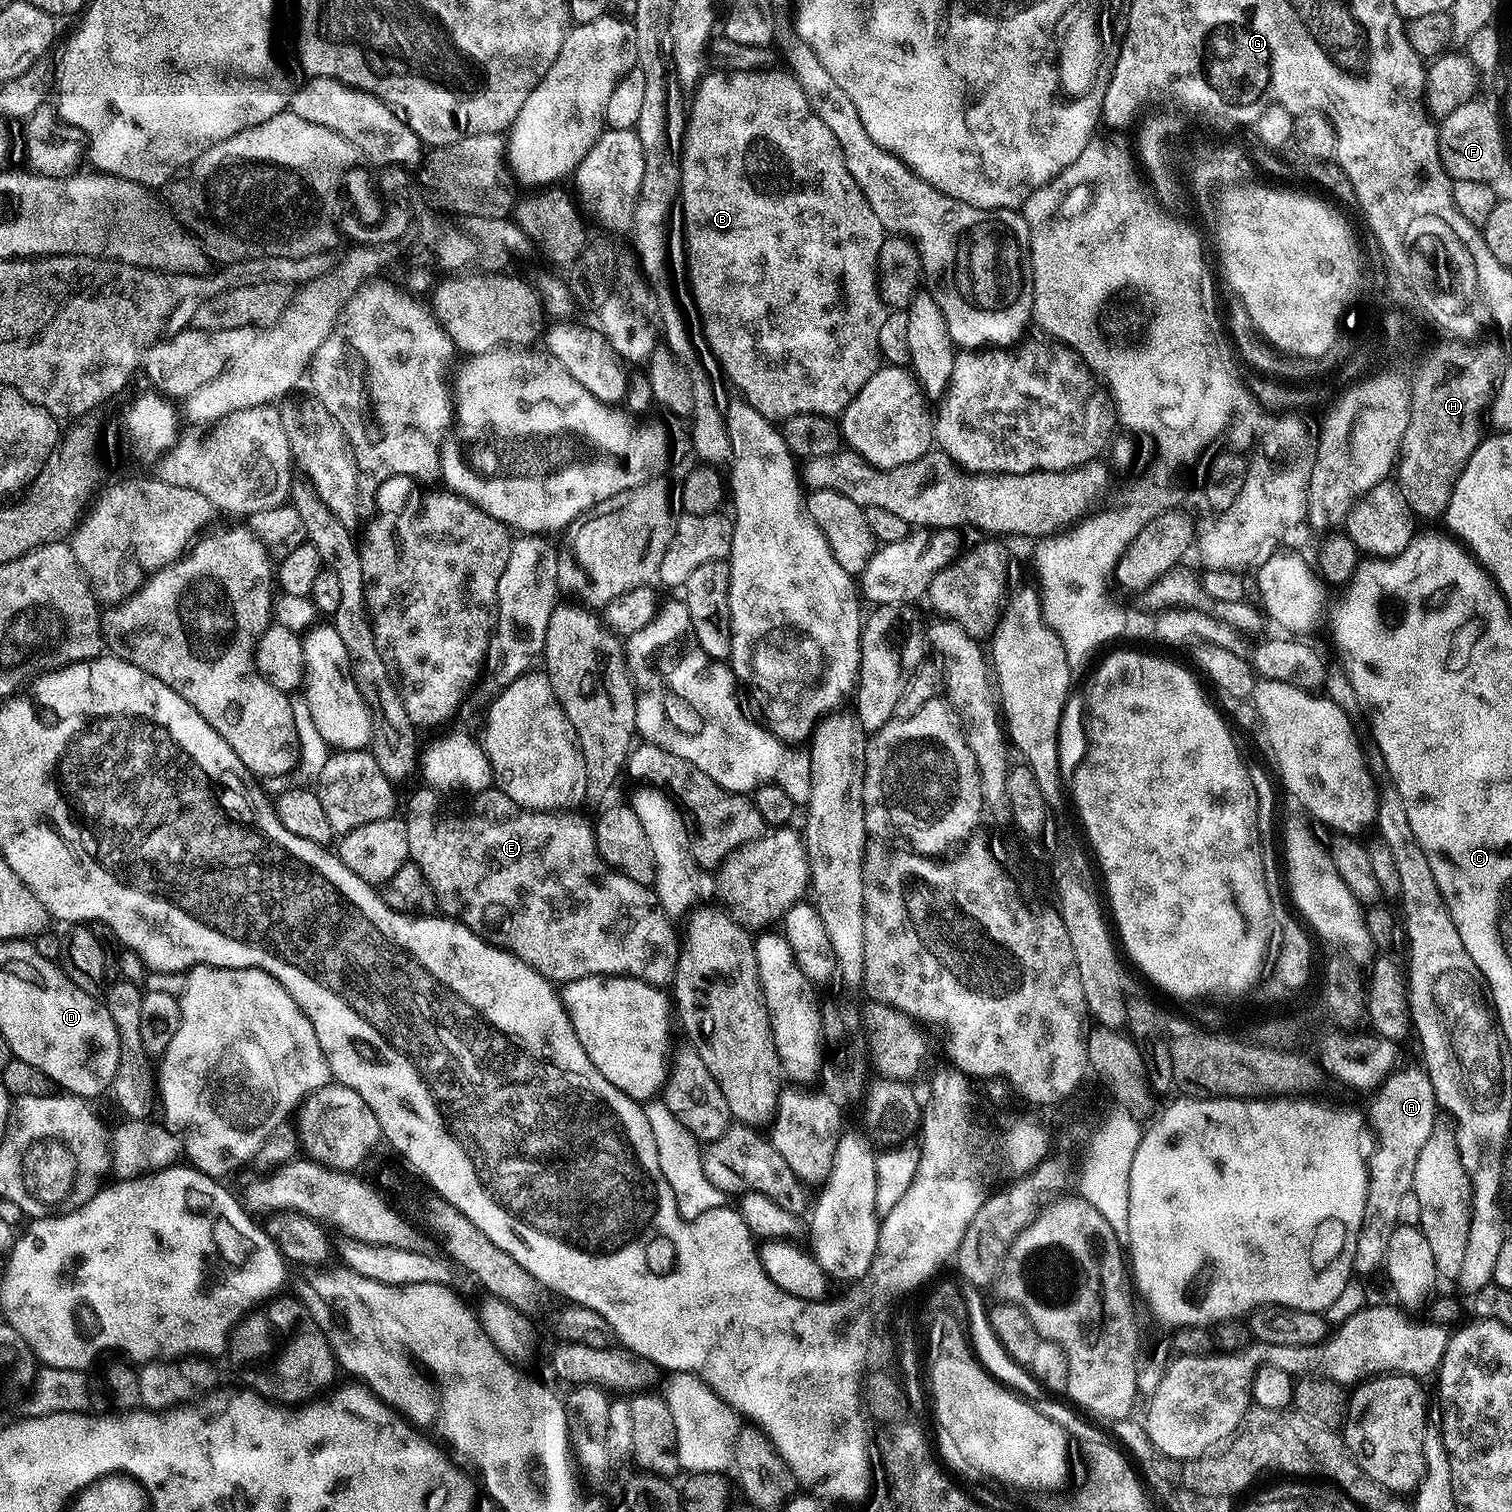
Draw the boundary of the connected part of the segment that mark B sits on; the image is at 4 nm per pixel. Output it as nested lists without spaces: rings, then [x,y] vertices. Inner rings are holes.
[[[714,71],[709,76],[708,73],[701,75],[695,85],[696,93],[686,112],[680,153],[680,204],[682,212],[684,208],[682,223],[686,245],[686,280],[692,283],[692,296],[696,299],[696,308],[704,323],[704,340],[716,355],[717,362],[724,367],[729,382],[740,391],[737,393],[766,419],[783,422],[800,412],[839,417],[844,407],[860,393],[862,386],[866,386],[866,382],[870,382],[870,378],[882,367],[878,334],[882,331],[882,322],[886,322],[889,309],[880,301],[876,263],[880,260],[880,251],[886,248],[884,227],[882,222],[878,222],[874,210],[870,210],[866,194],[862,194],[854,178],[850,178],[838,138],[834,138],[822,118],[810,110],[806,94],[802,94],[802,86],[798,86],[791,72]]]

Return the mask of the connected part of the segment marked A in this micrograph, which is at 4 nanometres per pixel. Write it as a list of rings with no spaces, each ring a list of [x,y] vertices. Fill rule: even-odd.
[[[1416,1066],[1416,1068],[1404,1067],[1399,1067],[1384,1077],[1384,1083],[1375,1089],[1373,1096],[1376,1097],[1373,1098],[1368,1112],[1366,1111],[1367,1123],[1370,1125],[1371,1131],[1372,1128],[1376,1131],[1376,1149],[1370,1152],[1366,1160],[1368,1165],[1368,1189],[1366,1190],[1364,1221],[1360,1231],[1356,1234],[1356,1262],[1354,1268],[1357,1273],[1370,1272],[1375,1267],[1378,1268],[1383,1265],[1386,1246],[1390,1242],[1390,1234],[1400,1218],[1399,1203],[1402,1202],[1402,1194],[1406,1194],[1412,1187],[1414,1162],[1418,1162],[1418,1154],[1422,1150],[1422,1146],[1426,1144],[1426,1138],[1438,1126],[1438,1120],[1436,1120],[1438,1105],[1434,1094],[1434,1086],[1430,1086],[1428,1073],[1420,1066]]]

